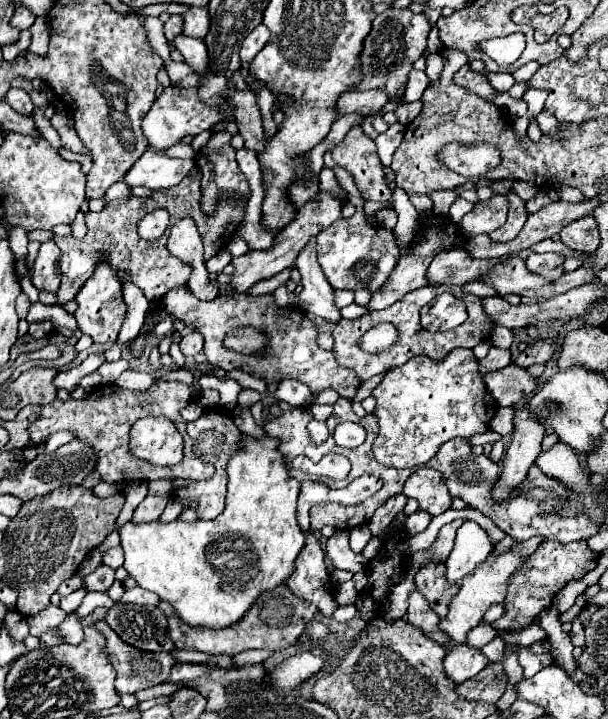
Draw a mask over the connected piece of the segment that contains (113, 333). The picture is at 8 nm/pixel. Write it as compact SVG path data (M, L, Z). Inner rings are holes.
M99 264L95 274L83 284L83 288L79 290L75 300L79 304L79 308L75 312L79 330L83 334L91 336L93 342L97 342L97 344L113 344L117 340L119 328L125 320L125 302L121 296L121 282L119 282L119 278L115 278L115 272L111 270L111 266Z

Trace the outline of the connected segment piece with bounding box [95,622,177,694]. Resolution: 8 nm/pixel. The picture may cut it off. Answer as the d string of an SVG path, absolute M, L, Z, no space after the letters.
M105 622L95 624L105 632L107 654L117 670L117 690L121 694L135 694L139 690L163 684L169 680L171 668L177 664L171 652L147 654L127 646Z

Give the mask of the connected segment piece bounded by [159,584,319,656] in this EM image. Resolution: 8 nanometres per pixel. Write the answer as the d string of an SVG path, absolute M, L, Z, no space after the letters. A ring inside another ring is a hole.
M285 584L263 592L237 624L233 624L229 628L219 628L219 630L193 628L193 626L185 624L175 614L175 608L169 602L161 602L159 608L169 618L169 634L173 638L177 650L199 650L199 652L207 652L207 654L229 654L229 656L235 656L249 648L267 648L267 650L289 648L307 632L307 626L319 614L319 608L315 604L307 602L305 598L295 596Z

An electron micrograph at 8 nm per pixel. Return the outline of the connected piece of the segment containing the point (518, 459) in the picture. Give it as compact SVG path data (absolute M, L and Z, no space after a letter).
M513 406L513 434L503 458L501 478L495 486L495 500L503 502L507 492L513 490L527 476L529 466L541 452L541 440L545 436L545 426L521 406Z

